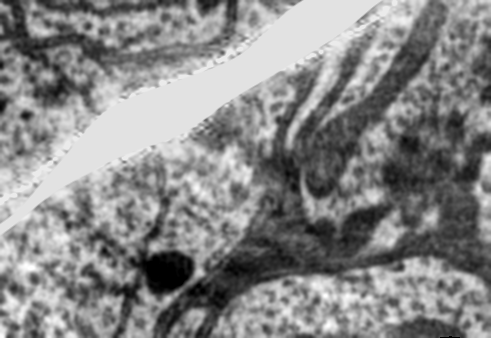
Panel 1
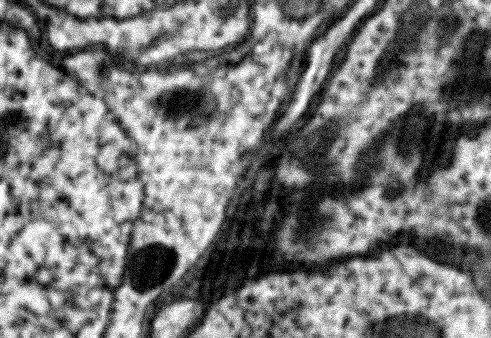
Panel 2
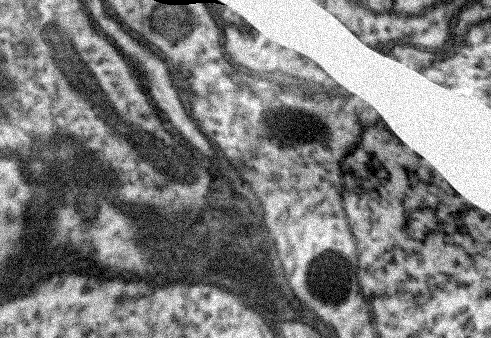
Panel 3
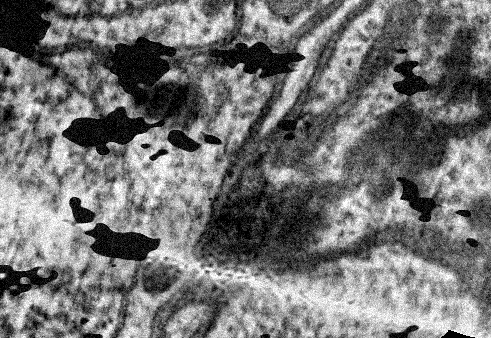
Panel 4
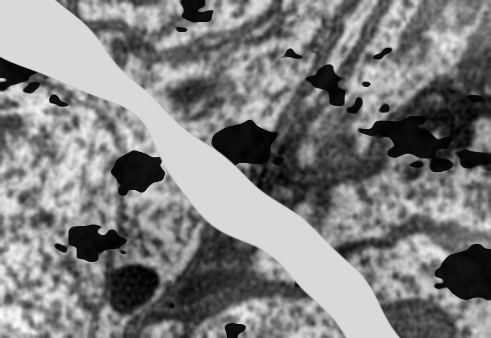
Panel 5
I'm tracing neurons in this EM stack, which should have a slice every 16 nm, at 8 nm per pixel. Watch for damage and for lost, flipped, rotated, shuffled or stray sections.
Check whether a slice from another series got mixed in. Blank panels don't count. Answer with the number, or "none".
none

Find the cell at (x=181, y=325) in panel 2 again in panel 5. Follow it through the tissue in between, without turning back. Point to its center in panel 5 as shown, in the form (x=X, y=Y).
(x=164, y=335)

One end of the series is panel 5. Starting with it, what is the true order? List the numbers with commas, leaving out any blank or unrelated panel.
5, 2, 4, 3, 1

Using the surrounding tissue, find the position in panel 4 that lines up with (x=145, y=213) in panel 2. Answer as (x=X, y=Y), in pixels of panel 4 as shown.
(x=133, y=212)

